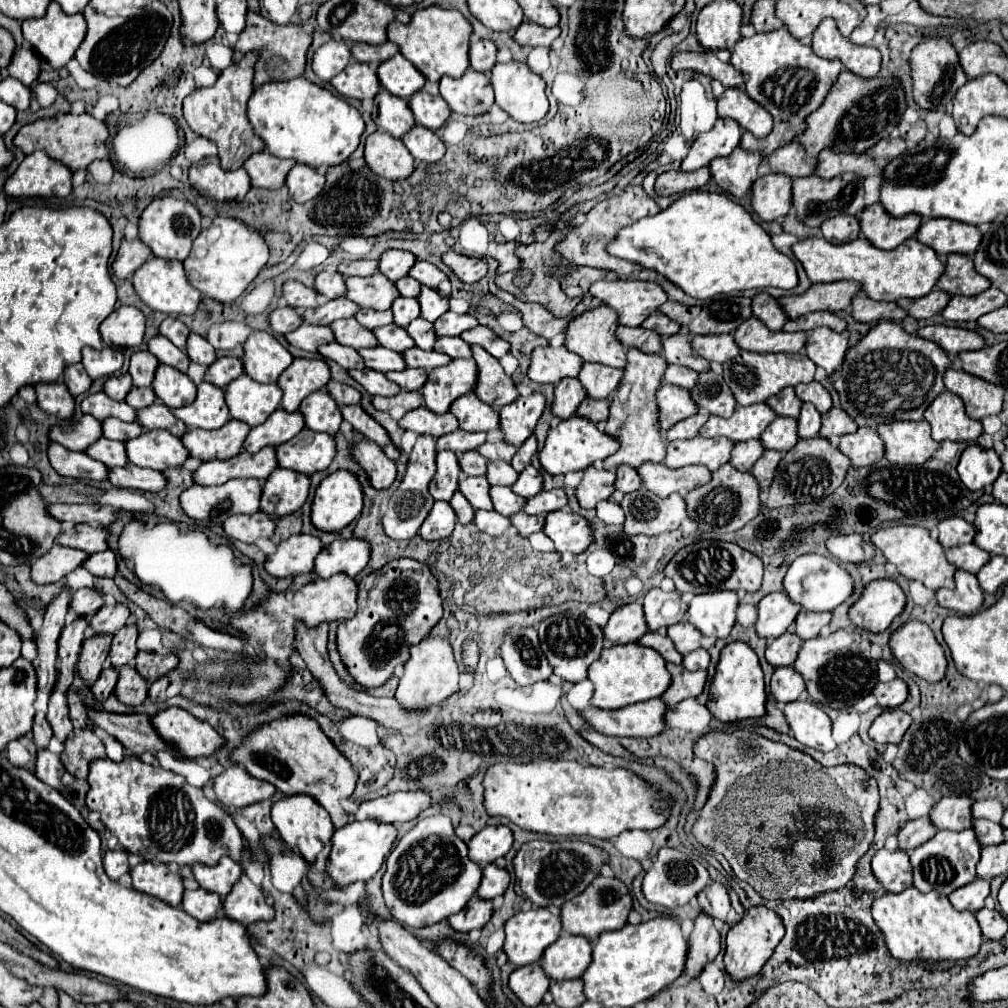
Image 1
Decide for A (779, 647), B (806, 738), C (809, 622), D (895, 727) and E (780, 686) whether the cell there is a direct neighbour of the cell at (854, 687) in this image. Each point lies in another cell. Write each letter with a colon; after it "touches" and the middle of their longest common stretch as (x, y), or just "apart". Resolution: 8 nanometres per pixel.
A: touches (797, 654)
B: touches (815, 703)
C: touches (810, 638)
D: apart
E: touches (800, 676)

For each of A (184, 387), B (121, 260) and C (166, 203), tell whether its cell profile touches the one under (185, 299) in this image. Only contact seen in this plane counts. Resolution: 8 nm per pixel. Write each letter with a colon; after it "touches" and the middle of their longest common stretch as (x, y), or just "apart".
A: apart
B: touches (139, 266)
C: touches (166, 259)

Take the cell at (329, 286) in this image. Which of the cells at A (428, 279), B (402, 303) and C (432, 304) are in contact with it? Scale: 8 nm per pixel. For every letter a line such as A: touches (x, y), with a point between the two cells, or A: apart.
A: apart
B: apart
C: apart

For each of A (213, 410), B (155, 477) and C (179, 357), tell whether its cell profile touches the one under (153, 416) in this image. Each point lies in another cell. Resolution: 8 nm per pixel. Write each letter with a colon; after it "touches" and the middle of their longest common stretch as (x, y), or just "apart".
A: touches (179, 419)
B: apart
C: apart

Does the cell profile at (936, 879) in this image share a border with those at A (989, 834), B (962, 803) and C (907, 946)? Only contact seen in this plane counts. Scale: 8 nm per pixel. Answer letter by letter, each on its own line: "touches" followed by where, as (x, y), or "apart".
A: touches (976, 837)
B: touches (954, 830)
C: touches (929, 890)

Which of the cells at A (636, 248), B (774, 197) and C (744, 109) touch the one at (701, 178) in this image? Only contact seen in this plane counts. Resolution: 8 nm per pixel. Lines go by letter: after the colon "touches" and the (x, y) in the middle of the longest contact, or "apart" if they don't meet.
A: touches (690, 191)
B: apart
C: apart

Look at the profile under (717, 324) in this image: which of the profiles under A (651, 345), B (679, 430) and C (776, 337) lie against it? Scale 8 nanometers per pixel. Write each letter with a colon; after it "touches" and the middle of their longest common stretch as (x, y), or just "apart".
A: apart
B: apart
C: touches (741, 323)

